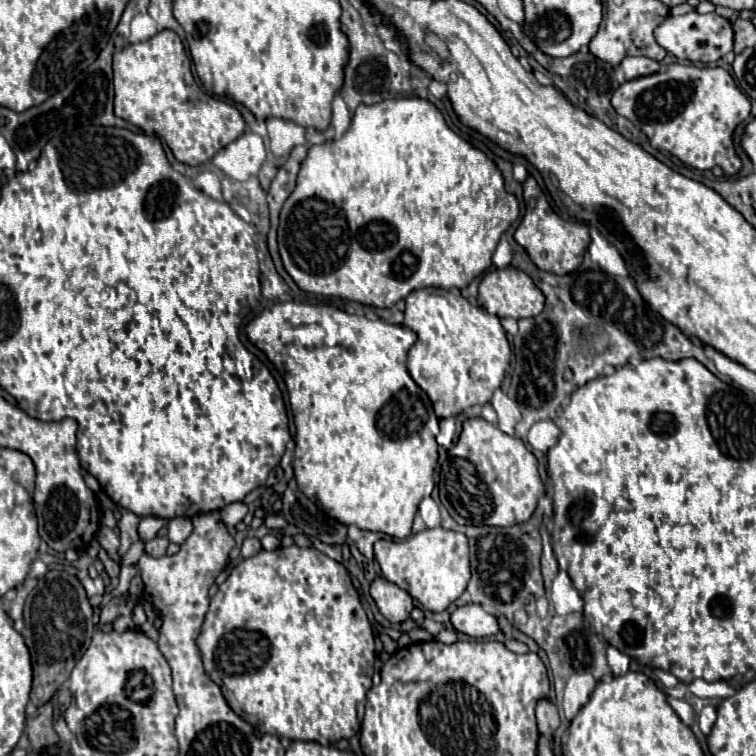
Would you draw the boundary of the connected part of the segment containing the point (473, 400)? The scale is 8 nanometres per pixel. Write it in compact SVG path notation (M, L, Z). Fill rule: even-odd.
M438 287L418 289L406 297L404 325L418 335L414 347L408 351L406 367L416 385L432 401L427 406L426 427L436 439L440 431L436 415L456 417L468 407L490 401L492 393L504 381L510 363L510 343L496 315L490 315L482 307L472 307L462 295L452 295Z

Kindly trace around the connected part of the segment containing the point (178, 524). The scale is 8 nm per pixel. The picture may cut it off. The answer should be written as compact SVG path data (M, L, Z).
M176 517L168 522L168 540L170 543L181 545L192 533L192 521L186 517Z

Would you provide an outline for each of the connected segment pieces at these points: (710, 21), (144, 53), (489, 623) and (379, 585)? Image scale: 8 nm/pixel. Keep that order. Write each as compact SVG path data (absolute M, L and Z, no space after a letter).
M690 11L680 17L666 17L654 29L654 37L662 49L676 55L678 59L688 59L692 63L698 63L698 61L712 63L712 61L718 61L720 57L724 57L728 51L732 51L734 31L732 31L730 21L726 21L724 17L720 17L716 13L700 15L698 11Z
M168 29L156 33L148 41L128 45L122 51L114 53L114 113L116 117L136 125L141 132L158 136L172 149L178 161L188 165L200 165L210 161L214 153L218 153L230 141L238 139L246 129L246 123L234 105L198 89L192 77L192 63L184 51L184 45L180 37Z
M468 603L458 607L452 613L452 625L456 631L474 637L474 639L482 639L482 637L492 637L498 633L498 621L494 615L486 613L480 605L476 603Z
M376 577L370 583L370 597L376 601L380 613L390 623L402 623L410 617L410 611L414 609L412 597L384 577Z

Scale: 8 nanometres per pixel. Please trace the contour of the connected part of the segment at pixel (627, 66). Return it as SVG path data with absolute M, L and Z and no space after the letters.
M624 57L618 67L628 81L634 77L644 77L644 75L660 71L660 63L650 57Z

